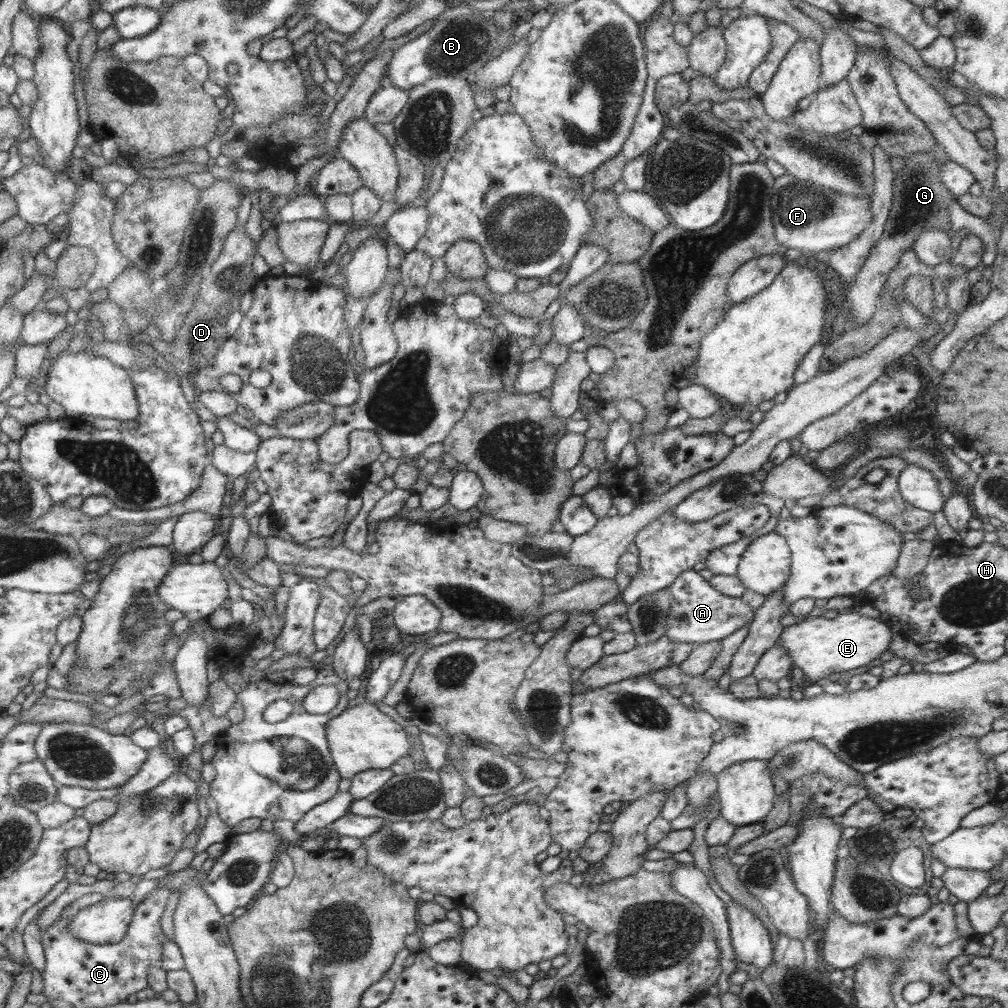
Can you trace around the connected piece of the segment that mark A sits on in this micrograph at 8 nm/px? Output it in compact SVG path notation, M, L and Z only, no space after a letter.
M693 569L680 572L669 586L672 601L665 623L664 635L673 642L684 642L693 646L716 641L750 624L754 614L741 597L730 597L717 592L707 580Z

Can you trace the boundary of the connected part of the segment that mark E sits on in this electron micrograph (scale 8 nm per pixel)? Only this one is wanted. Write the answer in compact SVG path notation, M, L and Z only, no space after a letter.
M852 611L827 619L815 612L808 615L805 621L783 628L774 645L785 649L793 666L799 667L804 677L816 682L833 672L853 673L864 669L865 664L879 658L881 652L888 649L892 636L890 627L879 618Z

